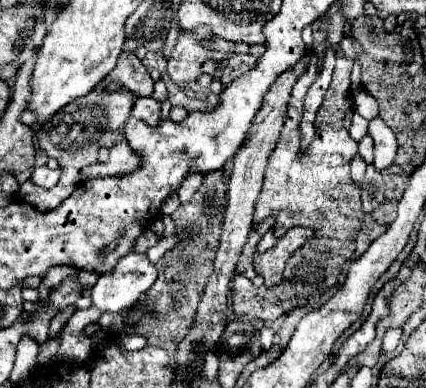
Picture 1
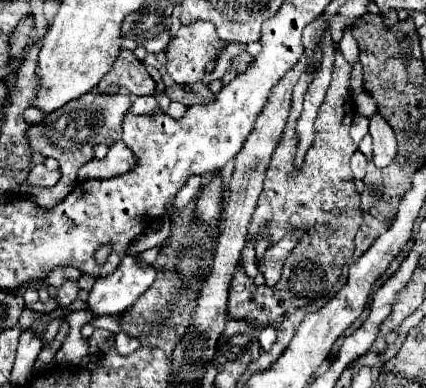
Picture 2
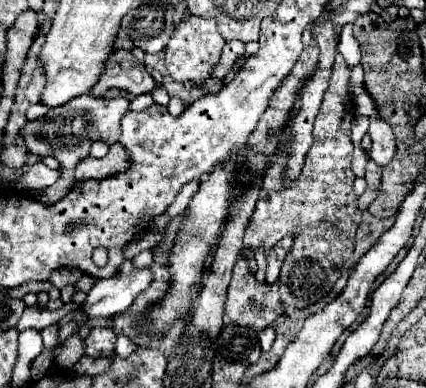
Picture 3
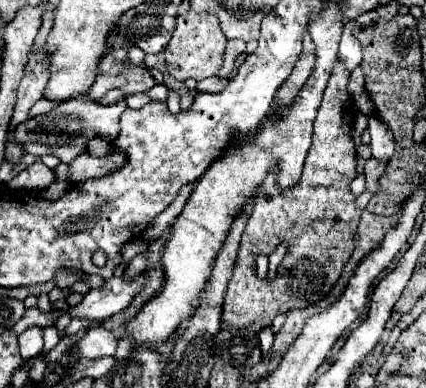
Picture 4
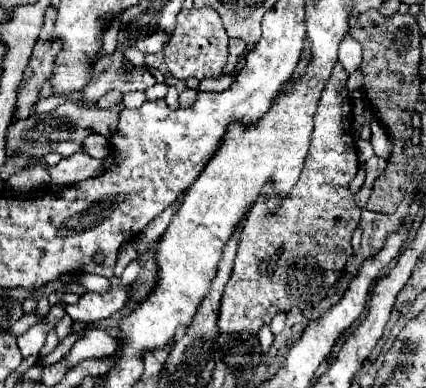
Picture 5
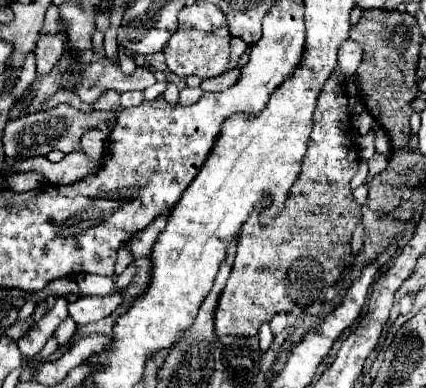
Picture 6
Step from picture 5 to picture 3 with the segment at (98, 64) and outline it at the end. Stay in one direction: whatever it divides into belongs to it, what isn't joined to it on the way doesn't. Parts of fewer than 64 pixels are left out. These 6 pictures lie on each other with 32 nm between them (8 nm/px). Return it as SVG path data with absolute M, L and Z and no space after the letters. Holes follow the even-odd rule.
M118 48L106 60L104 74L92 86L90 94L94 98L98 98L98 96L104 96L106 90L110 90L110 88L120 88L124 94L138 96L138 94L150 92L154 86L156 86L156 82L148 74L144 64L136 64L128 50Z

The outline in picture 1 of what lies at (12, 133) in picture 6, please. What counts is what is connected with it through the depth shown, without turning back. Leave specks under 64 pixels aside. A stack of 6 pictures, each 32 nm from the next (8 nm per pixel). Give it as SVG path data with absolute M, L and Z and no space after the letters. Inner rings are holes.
M92 90L84 98L76 98L68 106L64 106L60 112L48 120L48 126L40 126L32 132L34 148L42 150L50 158L56 158L62 177L59 182L50 189L45 189L30 180L20 186L19 197L28 204L34 204L40 210L52 210L56 208L66 196L70 196L76 190L76 184L80 182L80 168L92 164L98 160L98 148L106 146L112 148L114 144L124 140L124 120L128 118L134 104L132 92L96 92Z

